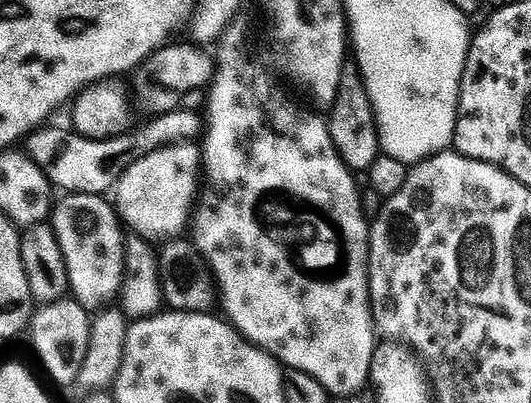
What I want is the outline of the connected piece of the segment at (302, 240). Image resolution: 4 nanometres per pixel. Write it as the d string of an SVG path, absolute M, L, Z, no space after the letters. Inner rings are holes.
M266 188L257 200L254 200L254 224L274 244L281 255L288 258L288 263L306 280L314 280L314 284L330 284L341 279L346 273L346 264L350 260L350 248L346 245L346 232L342 232L340 221L334 220L326 208L303 196L298 196L282 188ZM342 256L347 262L342 260ZM316 262L314 266L310 266Z

